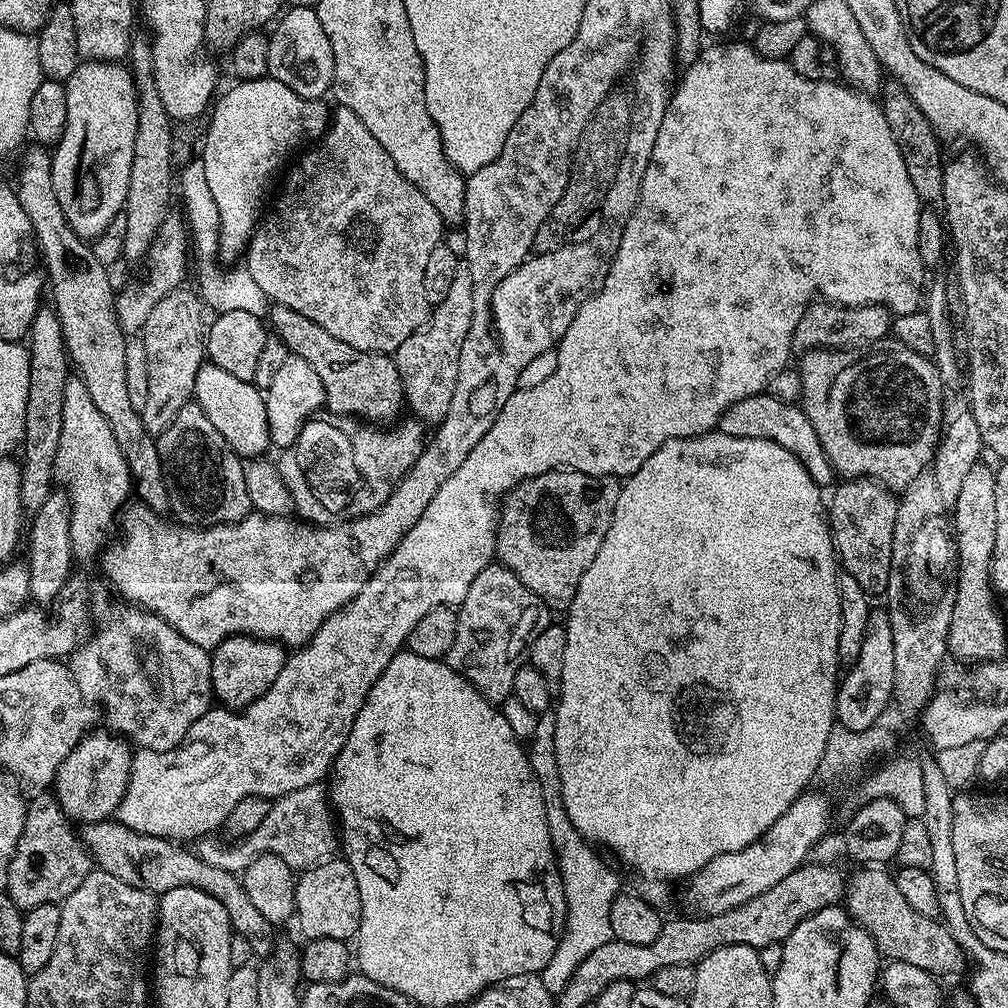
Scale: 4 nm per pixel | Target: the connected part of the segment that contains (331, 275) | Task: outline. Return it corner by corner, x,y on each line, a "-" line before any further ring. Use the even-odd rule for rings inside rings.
340,106
331,113
328,131
320,137
315,146
309,147
291,165
291,168
292,173
289,174
288,181
285,182
284,189
281,190
280,197
272,208
272,213
269,216
267,213
263,217
262,223
253,232
248,242
246,267
250,278
254,278
258,286
262,286
264,295
269,301
290,306
290,310
298,310
298,314
310,318
310,322
318,322
322,330
330,330
330,334
346,342
346,346
354,346
354,350
367,352
395,353
396,348
402,346
406,338
410,338
410,334
423,328
430,319
430,305
426,298
426,286
422,277
426,271
426,261
430,259
434,246
442,243
443,236
440,235
446,231
444,219
438,214
438,210
434,210
434,206
430,206
426,194
422,194
422,190
418,190
418,186
411,184
398,170
398,166
394,166
394,158
386,154
382,142
378,142
378,138
374,138
374,134
370,134
370,130
362,126
362,118
358,118
358,114
354,114
354,110
349,108

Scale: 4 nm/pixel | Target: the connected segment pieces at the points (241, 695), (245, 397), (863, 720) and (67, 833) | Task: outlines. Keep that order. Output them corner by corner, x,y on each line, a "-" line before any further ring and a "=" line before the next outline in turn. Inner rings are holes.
228,636
217,648
211,649
212,695
223,707
239,710
253,704
278,678
286,659
285,645
274,640
258,640
254,636
=
205,363
196,375
195,403
214,422
214,430
226,438
237,456
241,458
260,458
265,455
267,448
272,444
268,433
268,418
264,405
265,393
256,389
257,385
250,380
234,378
234,374
226,374
226,370
216,367
215,364
=
873,607
866,622
866,638
862,642
862,654
858,662
843,673
836,690
836,720
839,727
850,731
864,731
881,723
880,715
894,700
894,630
883,607
=
55,795
32,796
27,805
22,838
18,838
18,846
12,855
6,885
9,898
22,910
60,904
70,898
94,870
92,856
82,843
81,833
72,829
75,828
73,821
61,810

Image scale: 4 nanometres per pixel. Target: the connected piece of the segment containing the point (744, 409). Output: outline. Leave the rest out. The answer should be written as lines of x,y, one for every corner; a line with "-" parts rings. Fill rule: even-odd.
771,394
742,398
742,402
724,411
718,428
719,431
730,434
734,438
762,438
770,442
778,442
778,446
786,446
786,450
790,450
803,462
809,474
816,479
817,484
828,486
833,483
832,463
829,462
826,450
818,440
818,434
815,433
810,418
807,417
799,403
787,404

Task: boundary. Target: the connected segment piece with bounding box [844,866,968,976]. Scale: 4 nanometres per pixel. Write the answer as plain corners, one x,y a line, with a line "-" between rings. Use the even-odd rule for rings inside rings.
866,866
858,870
848,882
844,900
846,910
857,924
870,933
881,957
910,962
912,966
925,969
934,976
950,976
967,969
966,957
943,921
912,910
890,872
886,873
878,866

